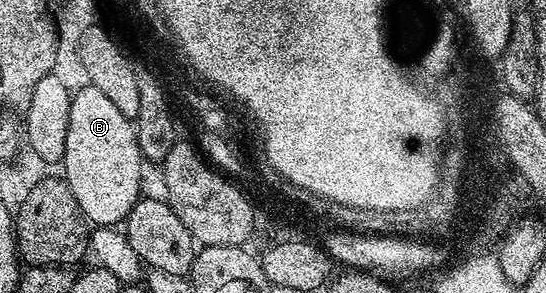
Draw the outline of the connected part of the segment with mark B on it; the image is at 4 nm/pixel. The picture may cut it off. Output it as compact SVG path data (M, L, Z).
M85 84L84 89L76 89L70 103L70 131L66 131L66 151L62 162L62 176L68 182L70 191L78 203L81 213L93 226L119 226L127 222L128 213L142 196L140 190L140 165L142 158L135 124L98 87Z

